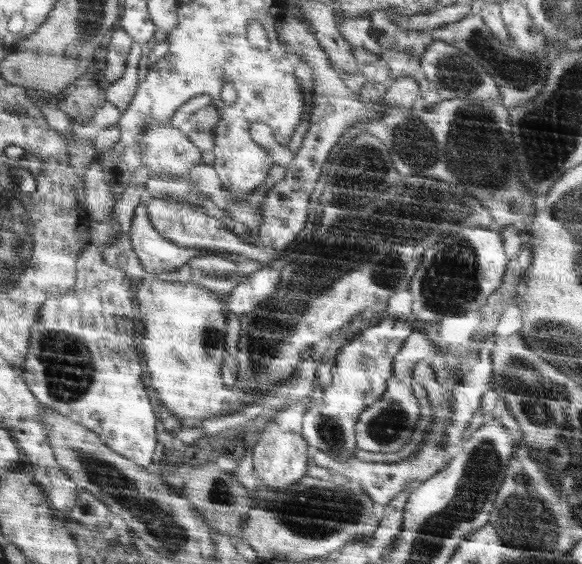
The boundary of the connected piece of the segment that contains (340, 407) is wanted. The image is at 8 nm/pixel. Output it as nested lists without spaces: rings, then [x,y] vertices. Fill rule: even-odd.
[[[382,320],[380,324],[359,330],[358,334],[340,348],[342,352],[339,351],[336,356],[330,386],[322,390],[320,403],[307,403],[300,433],[308,444],[312,443],[313,447],[328,452],[331,456],[355,456],[354,452],[358,447],[355,427],[363,412],[385,394],[386,380],[392,376],[394,356],[410,334],[412,326],[408,322]]]

